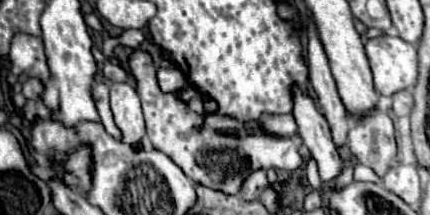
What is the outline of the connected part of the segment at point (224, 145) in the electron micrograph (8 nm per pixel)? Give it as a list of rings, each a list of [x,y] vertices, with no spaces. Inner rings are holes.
[[[133,50],[127,58],[129,76],[135,80],[135,90],[141,98],[145,122],[147,122],[147,138],[153,148],[167,154],[195,184],[209,186],[213,190],[221,190],[225,194],[239,194],[243,180],[255,170],[279,168],[287,172],[295,172],[303,164],[301,156],[301,138],[279,138],[271,134],[221,134],[213,128],[193,128],[189,124],[189,108],[187,102],[177,98],[171,92],[163,92],[157,84],[157,64],[153,56],[143,50]]]

